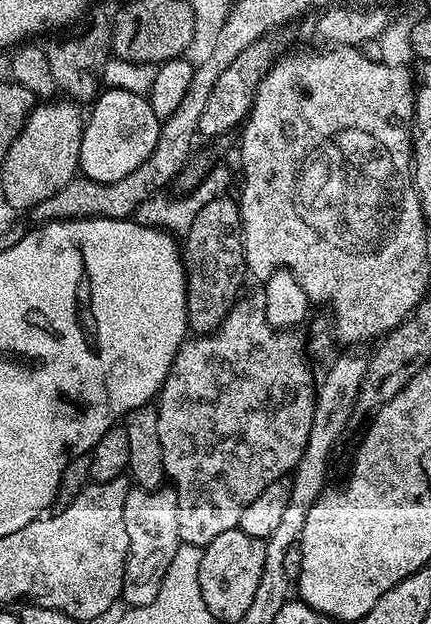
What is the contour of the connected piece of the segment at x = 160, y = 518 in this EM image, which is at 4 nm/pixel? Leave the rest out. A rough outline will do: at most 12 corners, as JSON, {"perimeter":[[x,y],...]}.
{"perimeter":[[134,485],[121,602],[148,605],[179,547],[178,498]]}

